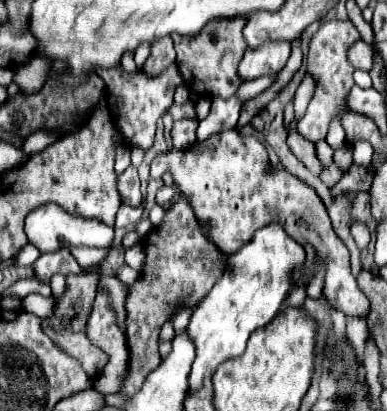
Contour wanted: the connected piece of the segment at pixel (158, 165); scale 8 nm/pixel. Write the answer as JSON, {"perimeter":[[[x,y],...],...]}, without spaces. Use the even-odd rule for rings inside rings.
{"perimeter":[[[227,130],[205,142],[195,142],[195,146],[189,146],[187,150],[171,148],[157,154],[151,162],[151,178],[161,180],[165,172],[173,176],[175,186],[195,210],[197,220],[205,224],[201,226],[201,232],[215,242],[221,252],[233,254],[241,250],[259,228],[273,222],[281,224],[301,246],[313,246],[315,260],[309,278],[315,278],[319,270],[325,270],[323,296],[327,302],[347,316],[367,316],[369,300],[361,294],[355,276],[351,274],[349,250],[335,234],[323,200],[313,186],[287,170],[275,168],[269,162],[265,146],[255,136]]]}

